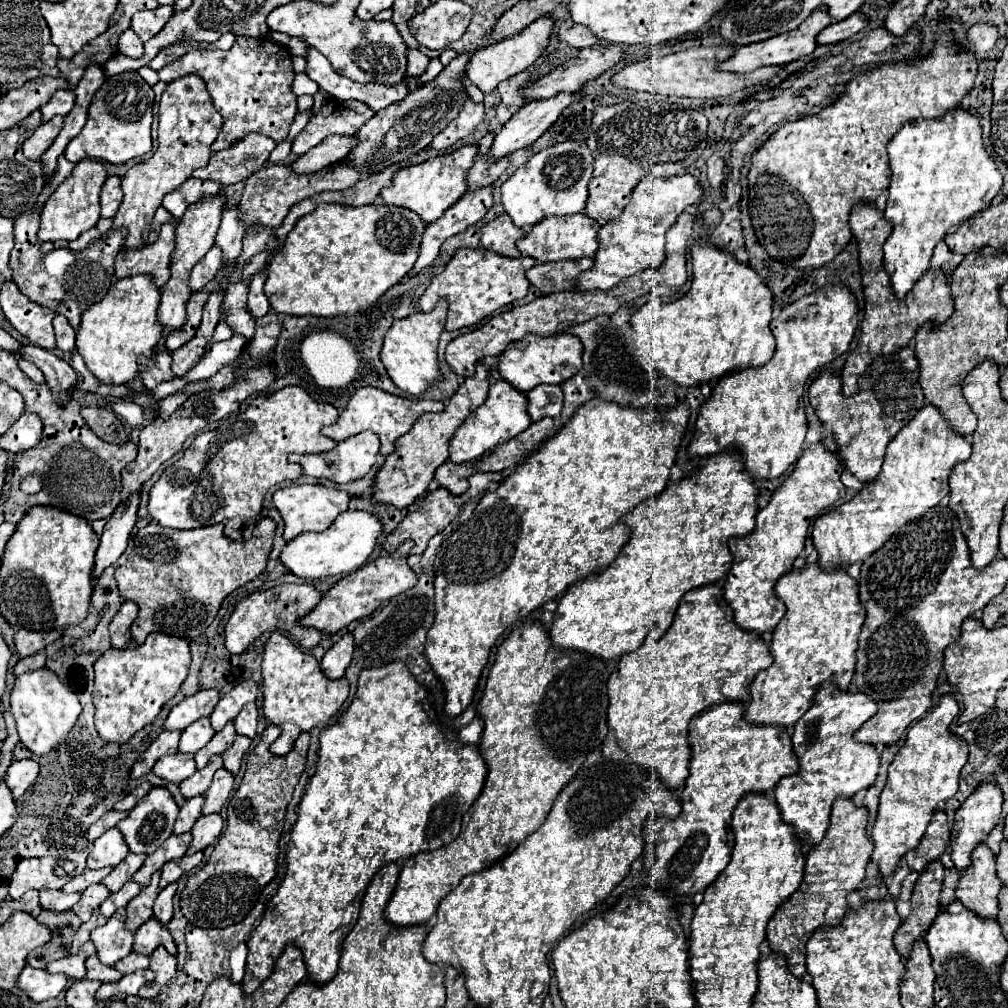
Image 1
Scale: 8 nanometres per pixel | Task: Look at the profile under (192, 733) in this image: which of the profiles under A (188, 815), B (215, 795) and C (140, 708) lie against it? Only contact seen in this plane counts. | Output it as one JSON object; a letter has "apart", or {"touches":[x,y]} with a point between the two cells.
{"A":"apart","B":"apart","C":"apart"}

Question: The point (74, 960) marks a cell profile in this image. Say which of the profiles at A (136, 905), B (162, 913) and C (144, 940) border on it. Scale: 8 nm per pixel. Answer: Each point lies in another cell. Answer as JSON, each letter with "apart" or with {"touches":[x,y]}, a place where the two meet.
{"A":"apart","B":"apart","C":"apart"}

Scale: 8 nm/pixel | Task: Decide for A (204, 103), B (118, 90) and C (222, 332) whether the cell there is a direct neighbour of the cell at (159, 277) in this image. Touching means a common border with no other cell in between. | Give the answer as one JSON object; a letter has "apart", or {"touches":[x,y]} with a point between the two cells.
{"A":{"touches":[134,248]},"B":"apart","C":"apart"}

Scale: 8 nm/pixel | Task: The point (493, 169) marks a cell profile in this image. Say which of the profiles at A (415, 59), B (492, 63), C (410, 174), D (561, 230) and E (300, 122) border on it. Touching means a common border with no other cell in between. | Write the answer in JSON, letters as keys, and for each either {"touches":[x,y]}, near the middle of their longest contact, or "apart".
{"A":"apart","B":"apart","C":{"touches":[470,169]},"D":"apart","E":"apart"}

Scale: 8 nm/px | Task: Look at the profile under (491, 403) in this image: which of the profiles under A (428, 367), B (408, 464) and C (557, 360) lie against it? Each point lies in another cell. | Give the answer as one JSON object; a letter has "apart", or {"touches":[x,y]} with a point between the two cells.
{"A":"apart","B":{"touches":[466,419]},"C":{"touches":[513,385]}}

